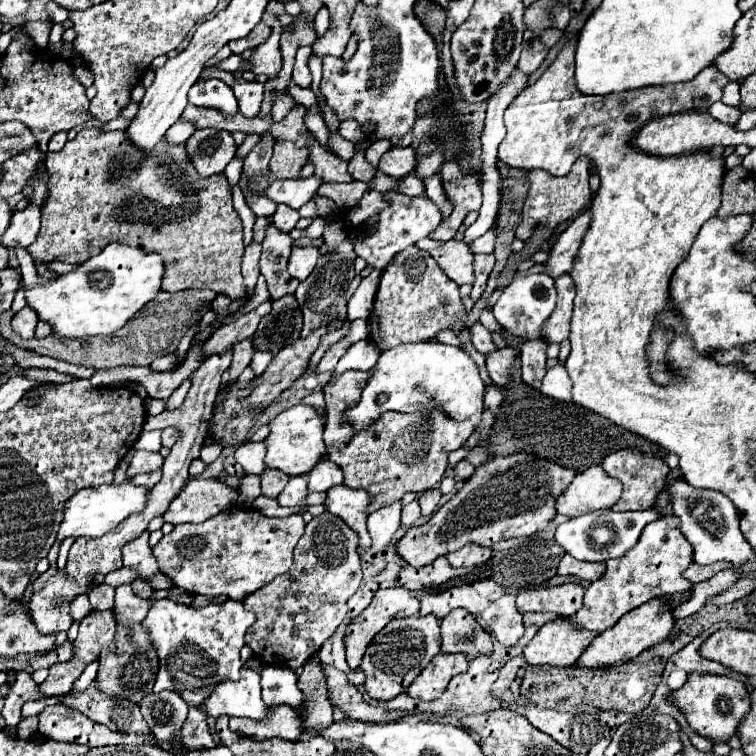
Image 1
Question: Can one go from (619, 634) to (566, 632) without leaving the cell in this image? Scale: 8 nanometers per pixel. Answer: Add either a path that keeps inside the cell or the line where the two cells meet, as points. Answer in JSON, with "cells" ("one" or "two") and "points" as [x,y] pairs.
{"cells":"two","points":[[575,665],[575,662],[585,651],[585,648],[595,639],[596,633]]}

